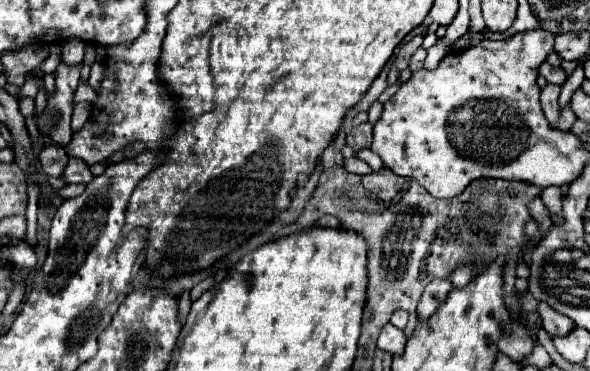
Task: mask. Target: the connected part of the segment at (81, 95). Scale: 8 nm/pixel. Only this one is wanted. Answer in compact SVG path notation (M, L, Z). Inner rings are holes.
M79 84L79 88L75 90L75 102L95 104L95 100L97 100L97 92L89 84Z

